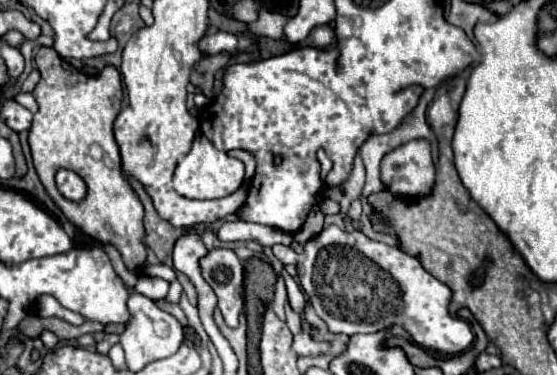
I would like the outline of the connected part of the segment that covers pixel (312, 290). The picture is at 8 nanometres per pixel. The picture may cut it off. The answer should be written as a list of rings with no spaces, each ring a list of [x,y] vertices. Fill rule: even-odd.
[[[329,225],[305,243],[303,253],[285,245],[273,245],[273,255],[283,265],[297,267],[303,291],[309,295],[315,313],[325,321],[331,333],[351,337],[399,325],[419,347],[431,349],[439,355],[459,355],[473,343],[471,325],[449,313],[451,289],[427,273],[415,257],[403,253],[399,247],[373,241],[357,229],[345,231],[337,225]]]

